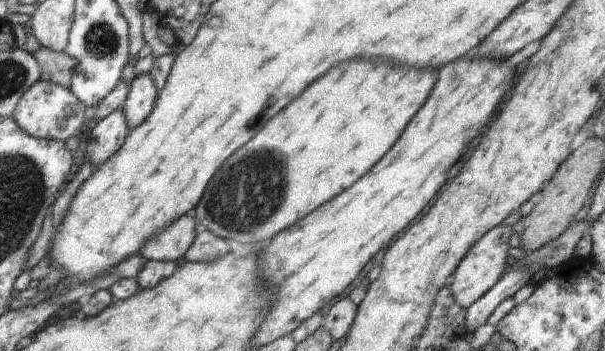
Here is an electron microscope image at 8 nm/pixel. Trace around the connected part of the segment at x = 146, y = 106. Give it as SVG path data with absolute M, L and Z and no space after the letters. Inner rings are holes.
M149 73L136 76L132 80L130 92L122 108L129 132L139 127L149 117L157 94L157 88Z

